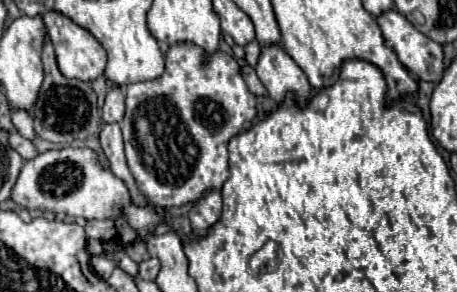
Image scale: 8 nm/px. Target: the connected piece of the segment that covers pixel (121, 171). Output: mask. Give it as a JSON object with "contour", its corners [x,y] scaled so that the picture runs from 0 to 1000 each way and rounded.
{"contour":[[[245,418],[245,425],[228,425],[223,432],[223,452],[219,452],[219,493],[223,493],[223,514],[241,555],[241,582],[267,610],[276,630],[280,630],[280,651],[289,664],[289,685],[298,699],[315,699],[319,678],[302,658],[298,630],[293,630],[293,610],[280,582],[280,562],[276,562],[276,534],[271,534],[271,486],[267,486],[267,452],[263,452],[263,425],[258,418]]]}

